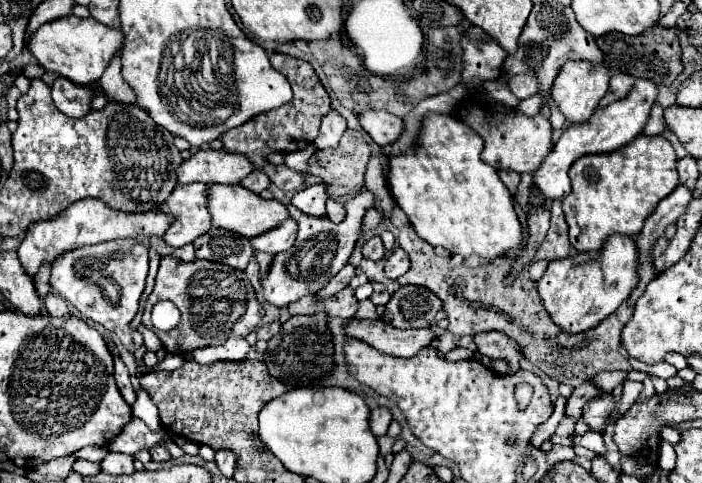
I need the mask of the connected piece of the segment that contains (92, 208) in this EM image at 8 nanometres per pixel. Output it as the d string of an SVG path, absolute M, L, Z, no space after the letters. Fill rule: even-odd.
M83 199L83 201L71 203L67 209L63 209L63 213L59 213L55 217L47 217L47 219L31 223L17 253L19 253L19 261L21 261L23 269L27 271L29 277L33 277L41 265L53 263L59 255L73 251L75 247L97 245L97 243L113 241L113 239L135 239L139 235L161 237L171 223L173 223L173 217L159 213L159 211L121 213L121 211L109 209L99 199Z

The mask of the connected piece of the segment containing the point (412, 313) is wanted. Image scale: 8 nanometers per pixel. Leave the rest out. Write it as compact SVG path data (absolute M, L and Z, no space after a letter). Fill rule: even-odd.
M403 285L399 291L391 295L383 321L399 329L431 327L435 321L435 315L441 309L443 309L443 303L431 289Z

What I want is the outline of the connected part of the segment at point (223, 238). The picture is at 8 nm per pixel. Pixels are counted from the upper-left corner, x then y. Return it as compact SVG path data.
M211 227L207 235L195 239L193 247L197 259L227 263L235 269L245 269L249 259L253 257L253 247L247 237L217 227Z

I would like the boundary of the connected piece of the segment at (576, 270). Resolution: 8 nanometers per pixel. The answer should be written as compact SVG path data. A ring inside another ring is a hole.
M611 235L607 239L607 245L601 251L577 253L575 257L551 261L545 275L537 281L537 285L539 285L541 301L543 301L545 309L547 309L547 313L551 315L553 323L557 327L561 327L563 331L567 331L567 333L583 333L583 331L587 331L591 327L597 327L603 319L607 319L611 313L615 313L615 309L623 301L627 301L631 289L637 285L635 263L637 263L635 241L633 241L633 237L625 237L625 235Z

